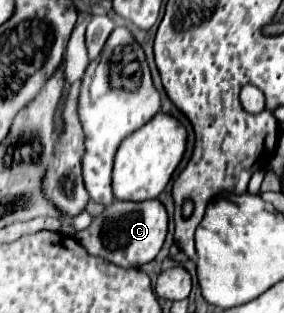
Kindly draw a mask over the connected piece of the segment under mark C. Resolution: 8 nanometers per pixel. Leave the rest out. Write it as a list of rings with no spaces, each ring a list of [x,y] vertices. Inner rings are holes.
[[[116,200],[110,206],[106,206],[102,220],[94,218],[94,222],[78,234],[78,240],[88,248],[90,254],[98,254],[122,268],[138,268],[156,258],[164,244],[166,232],[168,232],[168,212],[160,200],[146,202]]]

